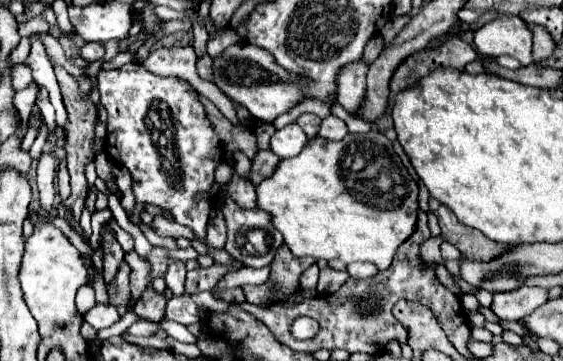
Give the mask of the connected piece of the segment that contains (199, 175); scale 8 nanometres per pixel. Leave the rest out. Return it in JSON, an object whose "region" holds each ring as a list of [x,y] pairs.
{"region":[[[127,63],[119,69],[113,71],[99,71],[97,75],[99,81],[99,93],[101,93],[101,103],[107,109],[107,153],[117,159],[123,167],[129,169],[133,177],[133,191],[137,195],[137,205],[135,213],[131,217],[131,223],[139,223],[141,217],[141,205],[143,203],[153,203],[163,209],[169,209],[175,215],[175,221],[191,227],[195,231],[197,241],[205,243],[207,255],[213,259],[213,263],[219,265],[229,265],[233,257],[225,253],[223,249],[213,249],[207,245],[207,225],[209,213],[215,207],[213,201],[199,199],[201,193],[209,191],[213,183],[213,171],[217,163],[223,161],[223,147],[213,131],[213,125],[209,123],[203,105],[197,101],[197,93],[191,89],[191,85],[179,77],[159,77],[151,71],[147,71],[139,63]]]}

